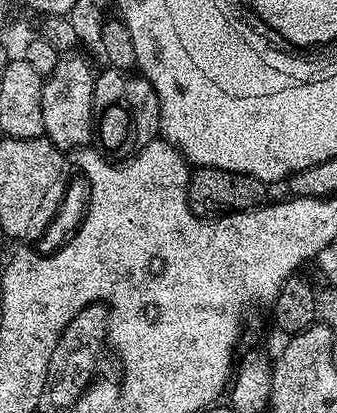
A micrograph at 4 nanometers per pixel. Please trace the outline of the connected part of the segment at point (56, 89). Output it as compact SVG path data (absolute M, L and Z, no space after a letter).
M65 54L60 57L49 76L43 80L43 126L45 136L55 147L68 150L80 150L90 143L95 136L95 121L93 118L93 82L95 79L94 69L89 69L89 64L77 54Z

